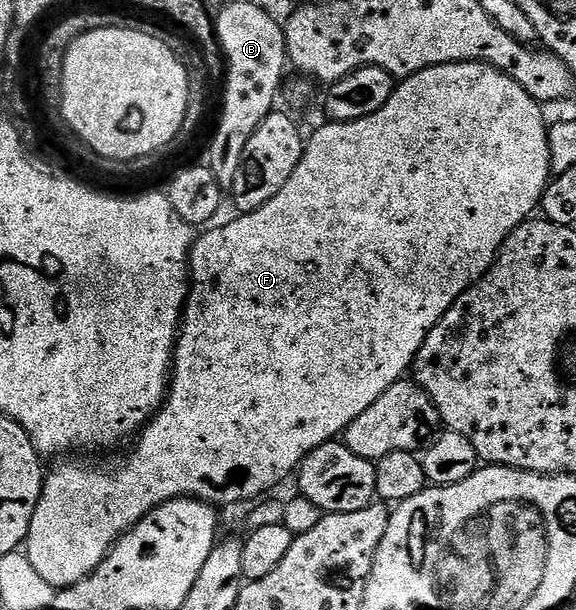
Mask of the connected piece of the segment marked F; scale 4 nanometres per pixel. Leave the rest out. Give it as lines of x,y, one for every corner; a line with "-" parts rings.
454,62
453,64
437,64
433,68
425,68
413,76
402,79
396,85
393,96
389,96
389,100
385,100
385,105
377,108
377,112
373,112
373,116
361,116
361,120
349,120
348,122
328,121
327,126
323,126
320,130
315,130
312,134
309,134
303,147
301,164
297,164
297,168
293,168
293,176
289,176
288,182
285,183
285,188
281,188
281,192
277,192
277,196
273,196
273,200
261,204
261,208
257,208
253,212
235,216
232,222
227,222
224,226
219,226
220,224
212,225
200,233
204,233
200,238
198,235
194,239
189,259
190,286
187,292
187,301
183,304
179,337
175,339
175,357
171,363
171,380
167,396
163,399
163,407
139,431
133,442
135,447
120,462
107,462
104,466
94,466
91,462
63,462
52,474
50,471
44,477
43,491
39,497
37,508
33,512
33,520
29,524
29,532
25,543
25,553
29,564
33,564
34,570
47,583
54,586
56,591
64,590
66,586
77,584
77,580
83,580
85,576
89,576
101,564
101,560
105,560
105,556
115,545
116,540
129,528
136,526
149,511
160,506
163,502
168,502
174,498
200,498
203,502
210,502
216,508
224,508
223,506
231,506
234,502
247,502
250,498
253,498
252,500
258,499
260,496
274,491
271,489
274,486
281,485
290,474
292,477
298,471
299,463
303,461
306,454
313,452
321,444
338,439
340,435
347,431
349,424
353,424
353,420
357,420
357,416
361,416
361,412
365,412
365,408
369,408
369,404
373,404
373,400
377,400
377,396
381,396
381,392
385,392
395,382
400,381
406,375
403,374
406,370
408,373
412,369
421,344
425,344
425,336
429,336
429,332
441,320
441,316
445,316
445,312
449,307
473,283
483,277
484,272
495,262
495,258
503,246
503,241
522,222
528,221
534,215
531,214
534,210
536,213
537,207
543,201
543,193
548,181
552,177
551,161
549,160
549,140
547,139
549,122
548,119
543,119
543,110
544,107
536,102
533,96
529,96
529,92
525,92
525,88
521,88
521,84
517,84
517,80
505,76
505,72
501,72
484,62

